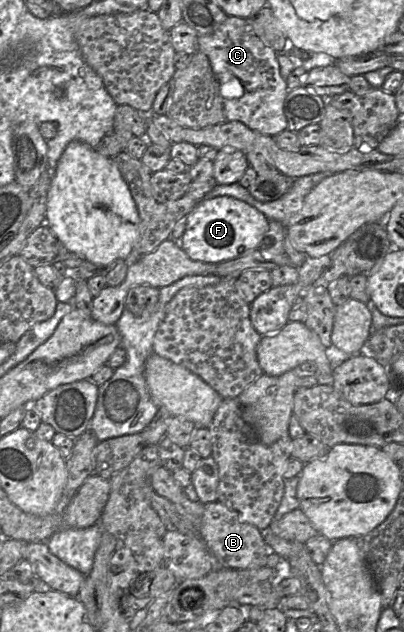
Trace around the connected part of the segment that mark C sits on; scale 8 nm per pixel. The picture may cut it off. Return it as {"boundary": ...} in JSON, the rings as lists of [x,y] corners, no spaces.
{"boundary":[[[228,16],[213,34],[198,37],[198,50],[207,55],[219,81],[228,121],[242,122],[269,136],[287,130],[284,101],[288,88],[280,74],[278,53],[256,35],[249,18]]]}

